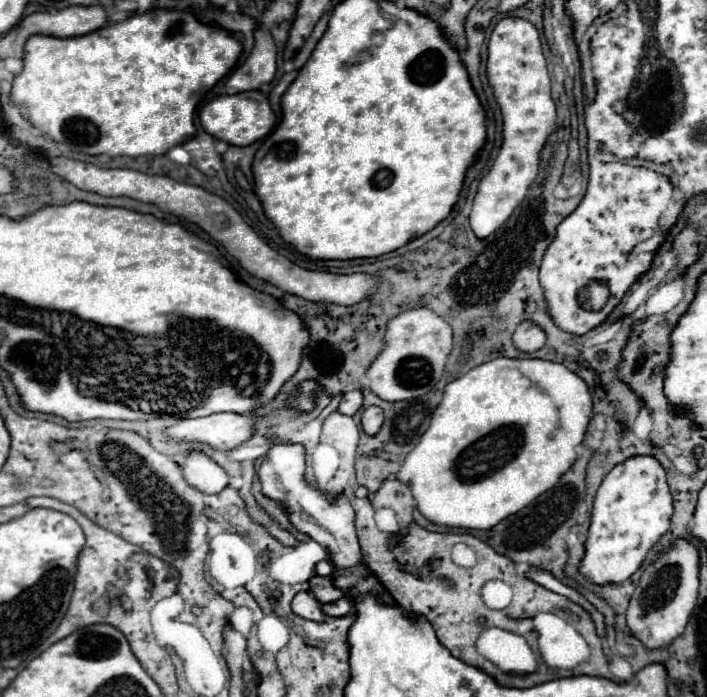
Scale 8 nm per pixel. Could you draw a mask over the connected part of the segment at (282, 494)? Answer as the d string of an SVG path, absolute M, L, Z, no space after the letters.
M274 444L258 468L258 476L262 480L262 492L270 498L282 500L290 512L292 524L300 532L308 534L310 538L314 538L316 542L320 542L324 548L330 550L332 562L338 568L334 584L340 590L350 592L358 576L366 572L360 546L358 546L358 538L356 538L356 530L354 530L354 510L346 496L338 496L334 502L330 502L324 496L324 492L308 488L308 484L304 482L304 468L306 468L304 448L300 444Z

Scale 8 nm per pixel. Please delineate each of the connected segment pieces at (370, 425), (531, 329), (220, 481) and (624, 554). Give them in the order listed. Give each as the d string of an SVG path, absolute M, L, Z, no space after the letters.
M370 406L364 410L362 428L366 434L370 434L370 436L378 434L378 430L382 428L382 422L384 422L384 412L378 406Z
M522 322L514 336L514 346L522 352L536 352L544 346L546 342L546 334L542 334L542 330L538 330L538 326L534 326L534 322Z
M192 450L184 456L182 464L182 474L184 480L198 492L204 494L218 494L220 490L224 490L228 486L228 474L224 472L224 468L220 468L210 456L206 456L204 452Z
M634 456L618 464L600 484L594 498L586 556L580 572L594 584L624 582L644 562L648 550L668 530L672 516L672 494L666 484L666 472L654 456Z

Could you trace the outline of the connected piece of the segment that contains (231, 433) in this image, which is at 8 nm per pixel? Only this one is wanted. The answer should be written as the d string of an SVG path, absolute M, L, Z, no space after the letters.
M210 414L204 418L182 420L178 426L168 428L172 440L198 440L218 450L232 450L248 442L256 430L258 418L252 414Z

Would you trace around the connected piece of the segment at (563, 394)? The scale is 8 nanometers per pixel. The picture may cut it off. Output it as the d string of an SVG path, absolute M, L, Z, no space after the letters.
M496 358L496 360L484 362L484 364L472 368L468 374L456 378L454 382L450 382L446 386L444 398L442 398L440 406L436 408L436 412L432 416L430 428L422 434L418 446L406 456L406 460L404 460L404 464L402 464L400 472L398 472L398 480L410 486L418 510L430 522L442 524L442 526L460 526L460 528L472 528L472 530L488 530L488 528L496 526L500 520L504 520L504 518L516 514L518 510L526 508L540 494L550 490L560 480L560 476L564 472L570 470L570 466L576 460L576 446L582 444L586 428L590 424L592 406L594 404L592 404L592 396L590 396L590 390L586 386L586 382L578 374L568 370L564 364L550 362L550 360L540 360L540 358Z

